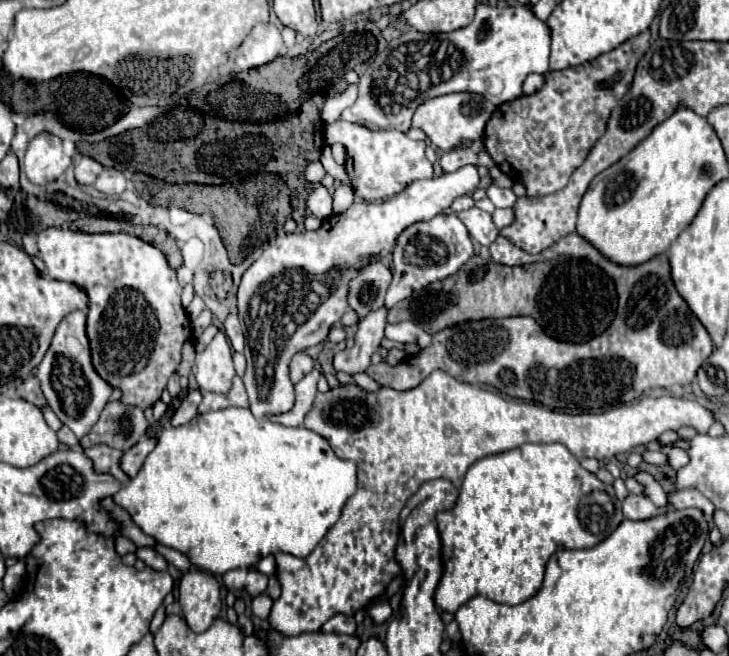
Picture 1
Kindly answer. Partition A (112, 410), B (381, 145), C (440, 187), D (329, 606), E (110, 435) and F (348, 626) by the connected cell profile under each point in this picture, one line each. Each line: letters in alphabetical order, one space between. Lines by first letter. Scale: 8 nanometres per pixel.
A E
B
C
D
F

